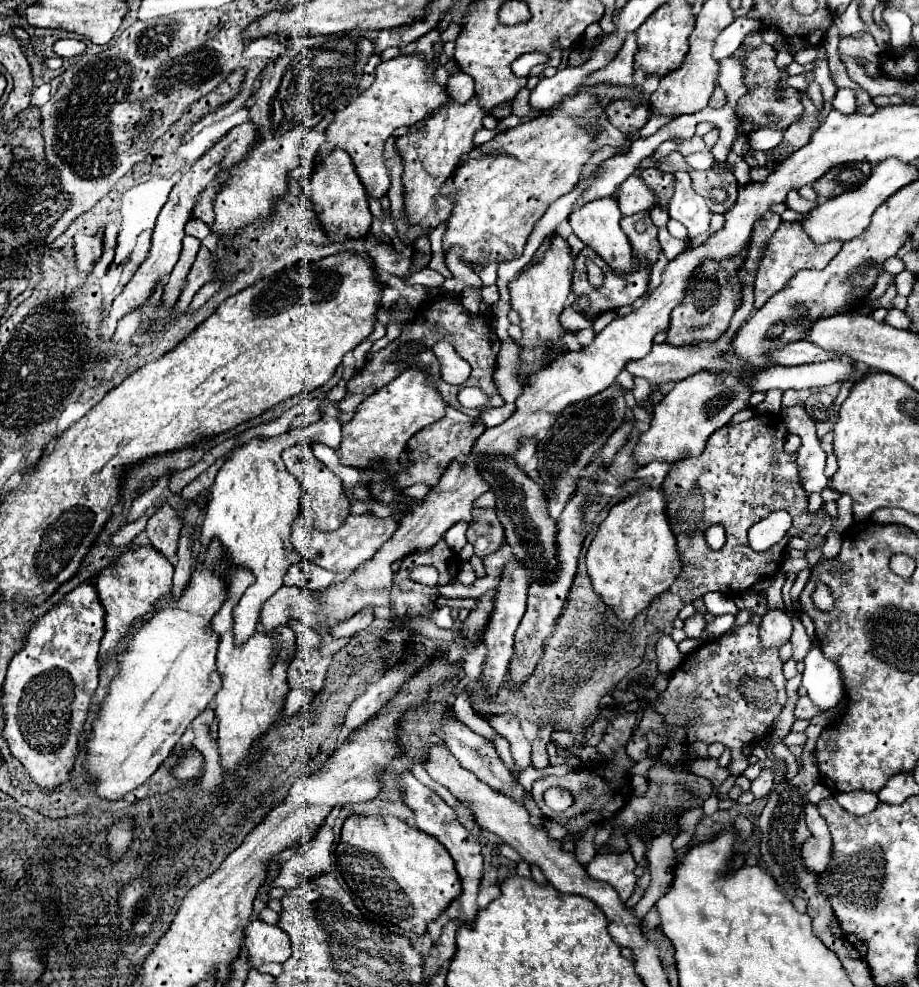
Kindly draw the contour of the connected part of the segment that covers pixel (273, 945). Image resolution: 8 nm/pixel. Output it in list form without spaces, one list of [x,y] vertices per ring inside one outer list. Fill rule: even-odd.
[[[254,920],[246,928],[246,948],[250,962],[258,968],[268,962],[286,962],[290,958],[290,940],[284,930],[270,926],[262,920]]]

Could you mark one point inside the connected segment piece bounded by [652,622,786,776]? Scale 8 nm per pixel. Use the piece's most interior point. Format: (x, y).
(732, 696)

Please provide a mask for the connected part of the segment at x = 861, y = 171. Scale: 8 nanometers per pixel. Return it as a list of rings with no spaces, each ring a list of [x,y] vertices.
[[[854,162],[854,164],[840,164],[834,166],[830,172],[826,172],[822,178],[818,178],[812,188],[818,196],[834,198],[842,192],[858,188],[860,182],[866,182],[870,178],[872,164],[870,162]]]

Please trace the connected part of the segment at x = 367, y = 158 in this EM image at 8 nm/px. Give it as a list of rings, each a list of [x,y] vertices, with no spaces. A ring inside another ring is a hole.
[[[398,56],[388,62],[380,62],[376,78],[368,90],[356,96],[344,110],[334,114],[334,122],[326,128],[326,142],[318,150],[318,160],[324,160],[332,150],[340,148],[350,154],[354,170],[366,188],[370,198],[382,198],[390,188],[388,168],[384,164],[384,142],[394,130],[402,126],[414,126],[426,118],[428,110],[440,108],[450,100],[444,86],[436,84],[434,76],[428,78],[430,64],[420,56]]]

